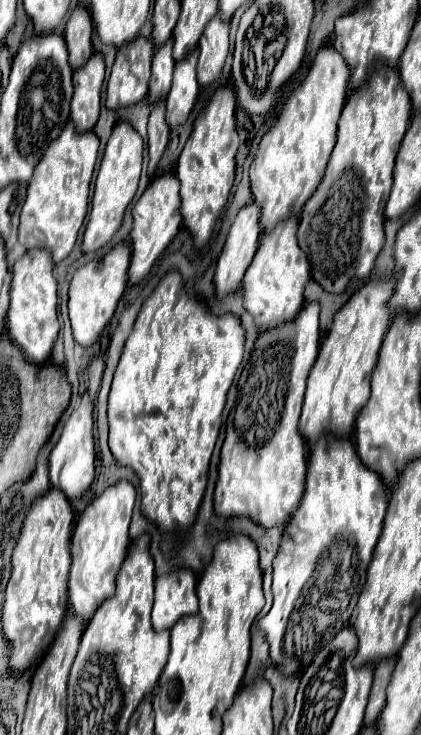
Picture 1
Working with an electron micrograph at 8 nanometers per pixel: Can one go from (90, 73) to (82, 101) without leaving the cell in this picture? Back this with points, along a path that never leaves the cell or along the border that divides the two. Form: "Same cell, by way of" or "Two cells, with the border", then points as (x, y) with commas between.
Same cell, by way of (94, 85)

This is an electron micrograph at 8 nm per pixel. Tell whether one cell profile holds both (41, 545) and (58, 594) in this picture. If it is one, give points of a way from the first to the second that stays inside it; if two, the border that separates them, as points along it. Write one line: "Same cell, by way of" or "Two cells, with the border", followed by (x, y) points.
Same cell, by way of (52, 569)

